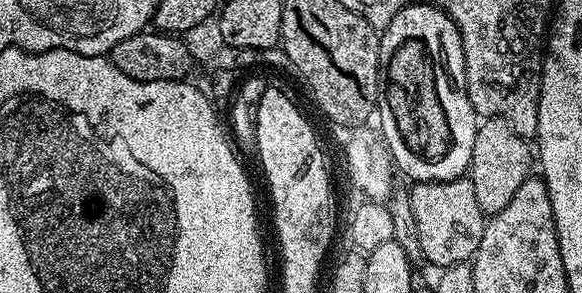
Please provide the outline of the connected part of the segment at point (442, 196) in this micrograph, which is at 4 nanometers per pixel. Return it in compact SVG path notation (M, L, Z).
M471 177L455 178L449 182L418 182L407 191L410 207L422 244L423 261L433 262L436 268L456 266L475 258L486 215L478 208Z

